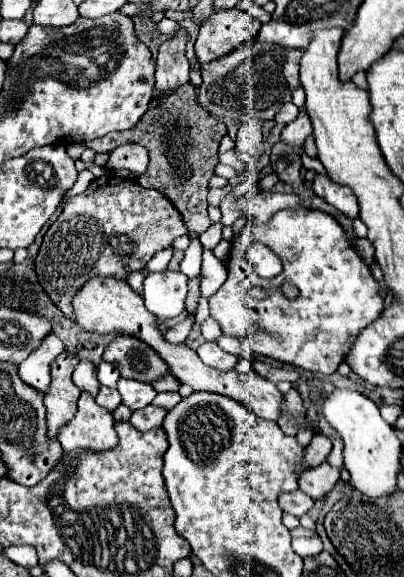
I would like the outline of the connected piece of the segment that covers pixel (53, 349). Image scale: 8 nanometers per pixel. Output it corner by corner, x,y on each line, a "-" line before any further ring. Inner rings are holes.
49,334
43,344
39,346
39,350
33,350
29,354
29,358
25,358
19,364
19,376
21,380
35,388
41,394
49,392
49,384
51,384
51,362
63,352
63,344
59,338
55,338
53,334

